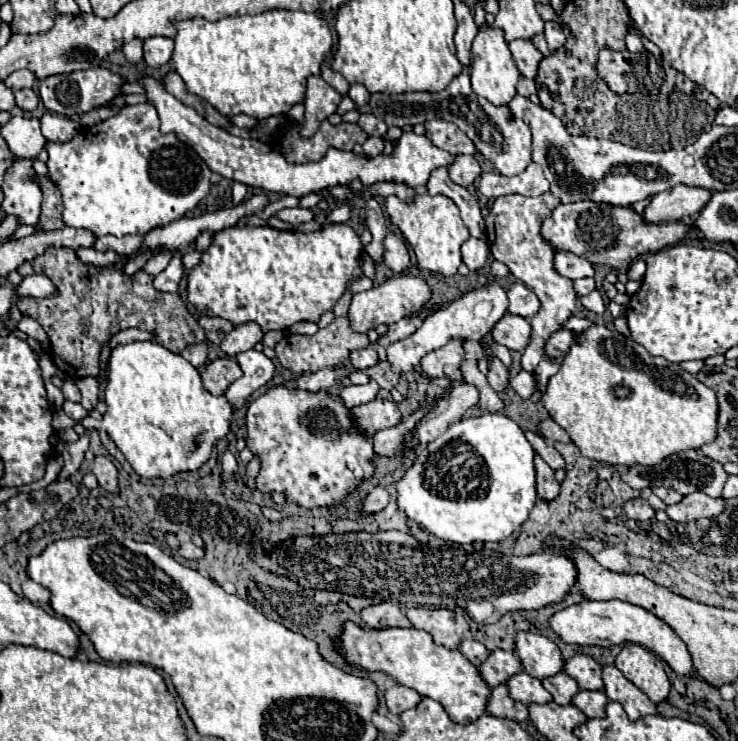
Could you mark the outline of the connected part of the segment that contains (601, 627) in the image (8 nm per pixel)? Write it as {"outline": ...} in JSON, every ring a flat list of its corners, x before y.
{"outline":[[583,600,579,604,567,606,553,616,549,616,549,626,551,630,567,644,577,644,577,646,615,646,615,644,641,644,661,656,677,674,681,676,693,676,693,662,689,656,689,650,685,642,655,614,647,612,641,606,633,606,621,600,607,600,607,602,597,602,597,600]]}

